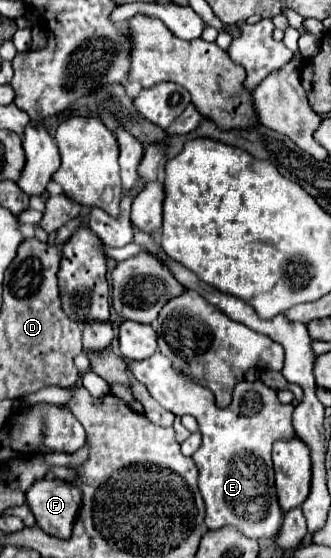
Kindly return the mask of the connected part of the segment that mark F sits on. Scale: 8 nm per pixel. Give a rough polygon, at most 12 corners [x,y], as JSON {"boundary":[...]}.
{"boundary":[[59,478],[27,490],[39,528],[67,540],[81,490]]}

